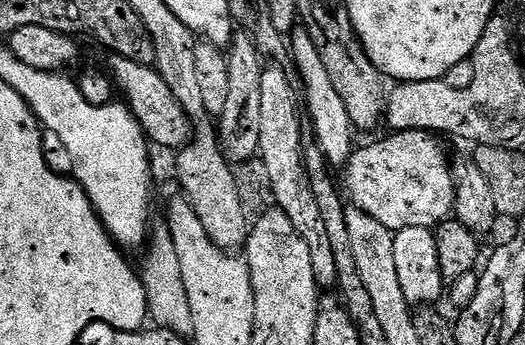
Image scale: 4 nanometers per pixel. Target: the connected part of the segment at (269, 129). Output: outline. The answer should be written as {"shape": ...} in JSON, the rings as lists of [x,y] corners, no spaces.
{"shape":[[[268,65],[262,73],[262,121],[258,159],[259,162],[264,162],[264,171],[268,174],[268,187],[276,198],[275,206],[282,213],[286,213],[286,217],[290,217],[294,229],[298,229],[298,237],[302,237],[302,241],[306,241],[306,246],[310,249],[310,261],[314,265],[317,287],[332,289],[336,287],[334,249],[330,245],[330,236],[326,234],[326,221],[322,218],[322,209],[318,209],[314,189],[310,189],[310,177],[304,164],[302,103],[298,98],[297,88],[296,91],[292,88],[284,70],[280,65]]]}

